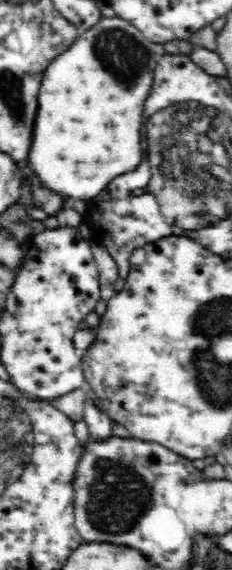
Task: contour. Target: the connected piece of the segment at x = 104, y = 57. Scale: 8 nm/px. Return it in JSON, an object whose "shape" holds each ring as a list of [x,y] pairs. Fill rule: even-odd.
{"shape":[[[101,17],[46,68],[38,93],[34,142],[29,148],[30,167],[44,188],[67,199],[90,200],[112,178],[134,170],[142,162],[142,106],[152,90],[154,67],[160,57],[155,48],[132,23],[120,17]]]}

